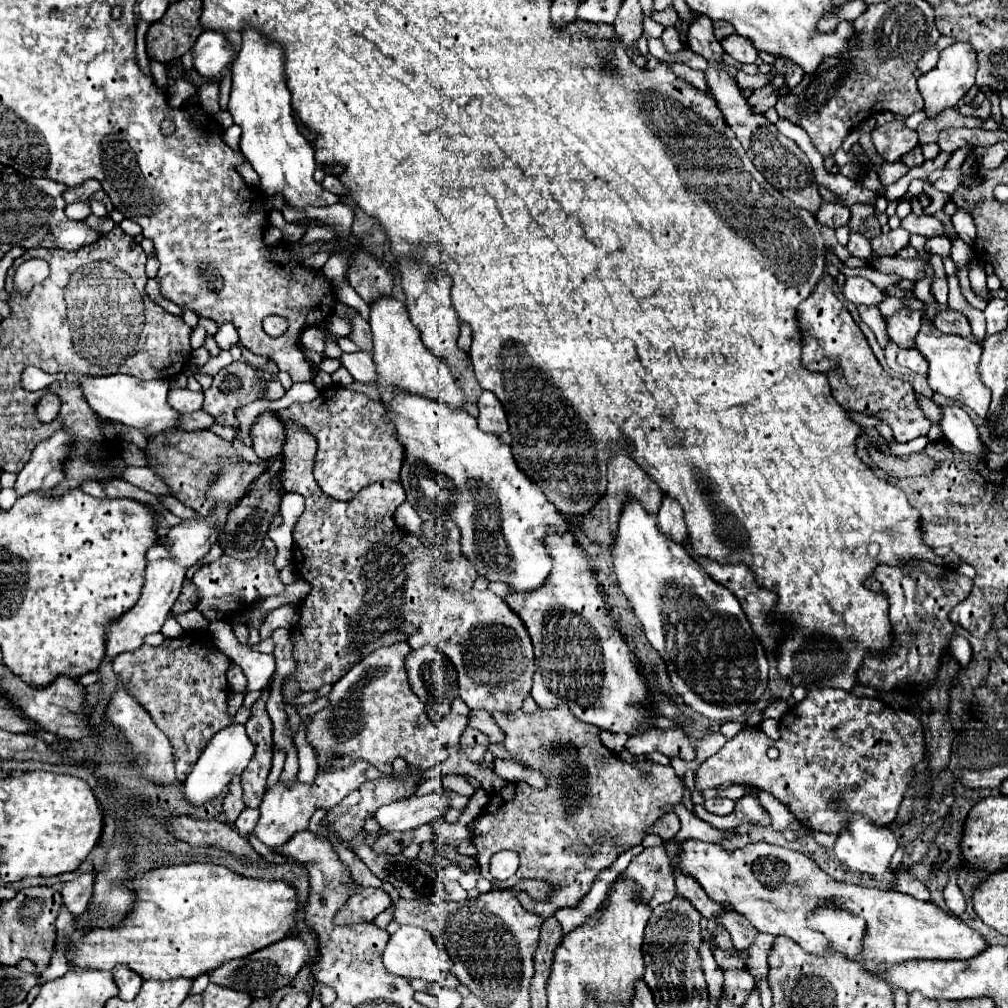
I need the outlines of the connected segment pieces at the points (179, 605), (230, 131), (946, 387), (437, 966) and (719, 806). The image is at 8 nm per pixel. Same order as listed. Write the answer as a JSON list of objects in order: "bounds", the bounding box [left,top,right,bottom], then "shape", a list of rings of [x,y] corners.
[{"bounds":[172,581,196,613],"shape":[[[184,581],[182,585],[182,593],[180,597],[176,599],[176,605],[172,607],[172,613],[184,613],[184,611],[190,611],[194,609],[194,603],[196,603],[196,589],[192,585],[192,581]]]},{"bounds":[224,125,240,151],"shape":[[[232,125],[224,131],[224,143],[230,145],[234,151],[240,151],[238,147],[238,141],[240,141],[240,127],[238,125]]]},{"bounds":[916,323,992,419],"shape":[[[922,323],[922,329],[916,337],[916,349],[930,363],[928,383],[936,393],[952,399],[960,407],[972,409],[982,419],[988,417],[992,391],[982,383],[980,371],[978,371],[978,367],[980,367],[978,363],[982,359],[982,345],[978,345],[966,337],[960,337],[960,335],[944,335],[936,327],[928,327],[926,323]]]},{"bounds":[384,925,452,981],"shape":[[[402,925],[396,933],[390,935],[390,941],[384,949],[384,965],[390,973],[402,975],[406,979],[438,981],[440,975],[452,969],[452,959],[448,957],[448,951],[444,947],[436,945],[434,937],[426,929],[420,929],[414,925]]]},{"bounds":[704,797,736,815],"shape":[[[714,797],[714,799],[706,799],[706,803],[704,803],[704,807],[716,815],[730,815],[734,811],[734,805],[736,805],[736,801],[728,799],[728,797]]]}]

